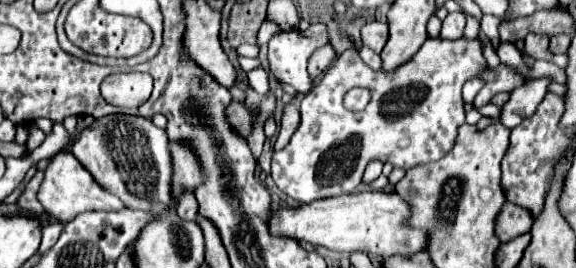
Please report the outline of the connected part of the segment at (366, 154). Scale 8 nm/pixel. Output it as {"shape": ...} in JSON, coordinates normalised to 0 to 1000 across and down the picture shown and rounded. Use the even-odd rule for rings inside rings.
{"shape":[[[741,146],[734,175],[717,205],[717,220],[689,250],[689,265],[648,265],[623,220],[620,183],[602,183],[568,257],[561,295],[550,302],[543,332],[526,362],[519,399],[523,466],[502,541],[474,571],[470,660],[477,690],[505,743],[519,757],[540,757],[547,743],[613,720],[627,683],[637,608],[648,593],[665,608],[675,601],[682,623],[696,623],[703,638],[731,608],[762,601],[773,571],[783,563],[793,511],[793,474],[807,459],[800,325],[811,295],[821,295],[839,250],[842,213],[835,198],[832,146]],[[613,325],[637,325],[644,340],[644,377],[627,422],[602,414],[592,392],[595,354]]]}

